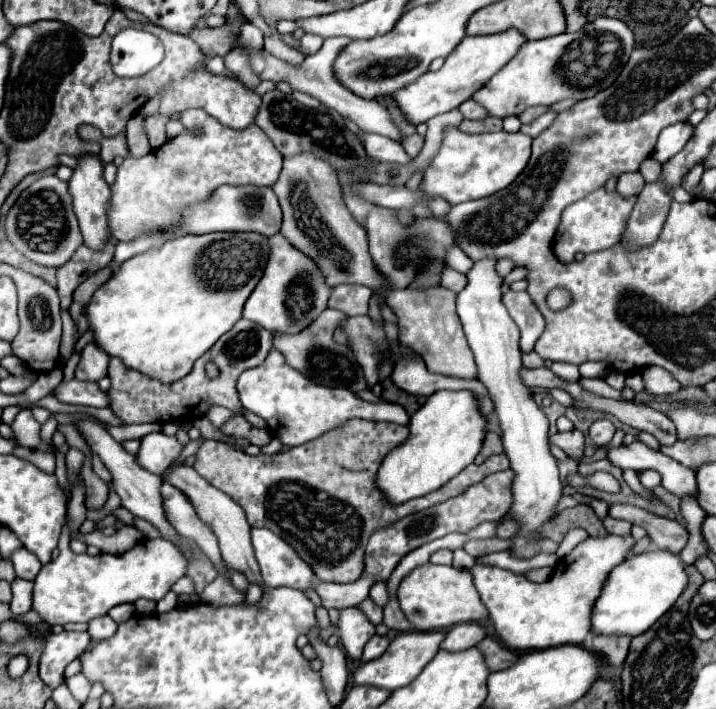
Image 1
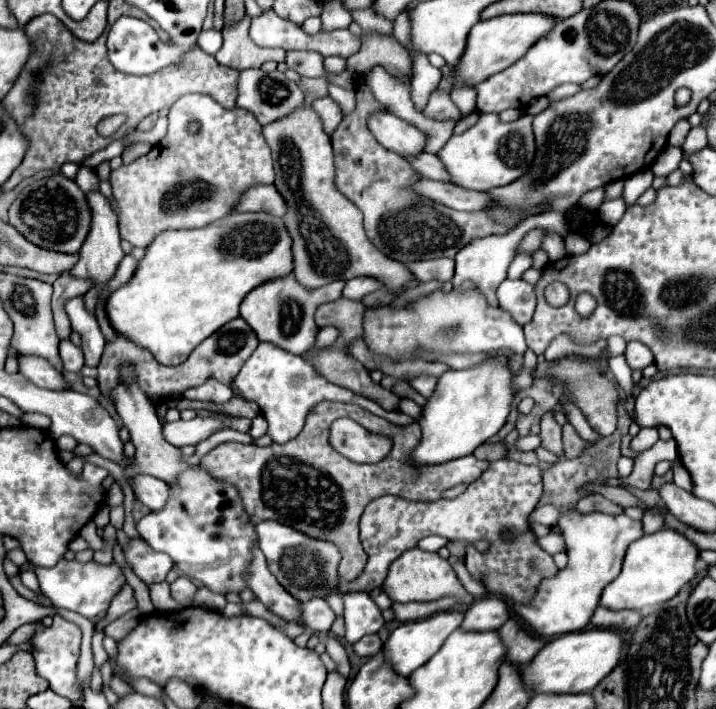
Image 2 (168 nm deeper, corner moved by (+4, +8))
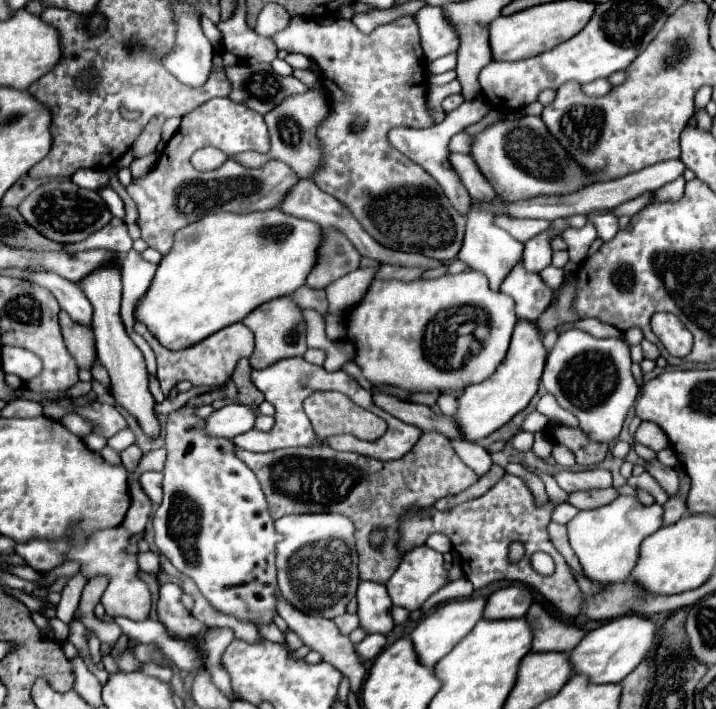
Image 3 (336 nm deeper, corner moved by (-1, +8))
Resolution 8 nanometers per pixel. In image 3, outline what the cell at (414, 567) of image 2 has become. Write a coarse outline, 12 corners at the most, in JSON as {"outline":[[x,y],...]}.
{"outline":[[406,552],[386,582],[394,606],[418,610],[448,572],[440,552]]}

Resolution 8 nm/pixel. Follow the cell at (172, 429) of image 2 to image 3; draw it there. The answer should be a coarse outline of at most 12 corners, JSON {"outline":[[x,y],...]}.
{"outline":[[228,404],[206,420],[206,432],[234,438],[254,428],[258,410]]}

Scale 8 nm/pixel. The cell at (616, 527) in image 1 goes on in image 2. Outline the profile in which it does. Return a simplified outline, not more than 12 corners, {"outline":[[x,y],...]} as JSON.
{"outline":[[599,494],[577,502],[579,512],[621,514],[624,509]]}

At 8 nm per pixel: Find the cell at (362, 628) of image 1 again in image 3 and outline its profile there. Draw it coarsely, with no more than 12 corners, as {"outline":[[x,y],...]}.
{"outline":[[360,582],[358,616],[368,634],[394,628],[384,584]]}

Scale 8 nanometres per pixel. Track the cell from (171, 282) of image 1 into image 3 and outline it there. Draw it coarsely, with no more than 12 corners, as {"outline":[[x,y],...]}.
{"outline":[[282,210],[176,232],[136,318],[188,348],[306,284],[322,228]]}

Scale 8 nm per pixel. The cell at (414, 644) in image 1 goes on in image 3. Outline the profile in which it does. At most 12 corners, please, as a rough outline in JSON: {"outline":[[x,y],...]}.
{"outline":[[486,598],[450,600],[410,634],[434,666],[476,626]]}

